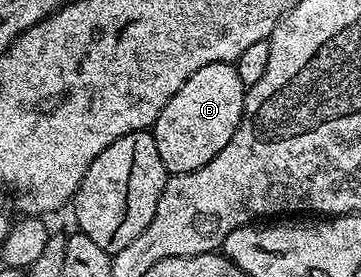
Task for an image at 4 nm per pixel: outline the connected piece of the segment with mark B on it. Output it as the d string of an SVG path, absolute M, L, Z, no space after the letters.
M214 63L205 65L205 69L197 69L197 73L173 93L153 128L157 153L161 153L161 161L171 175L189 173L201 169L201 165L209 165L209 161L229 145L243 116L244 98L243 82L230 63Z

